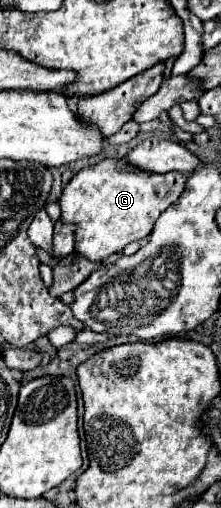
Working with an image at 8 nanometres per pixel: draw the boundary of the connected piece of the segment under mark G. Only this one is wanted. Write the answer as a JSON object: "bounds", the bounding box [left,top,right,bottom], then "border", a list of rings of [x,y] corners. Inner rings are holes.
{"bounds":[59,160,189,260],"border":[[[103,160],[95,166],[79,170],[63,188],[59,206],[61,222],[75,226],[75,252],[87,260],[105,260],[121,252],[129,242],[151,234],[155,220],[185,190],[189,174],[167,172],[149,174],[133,168],[125,160]]]}

